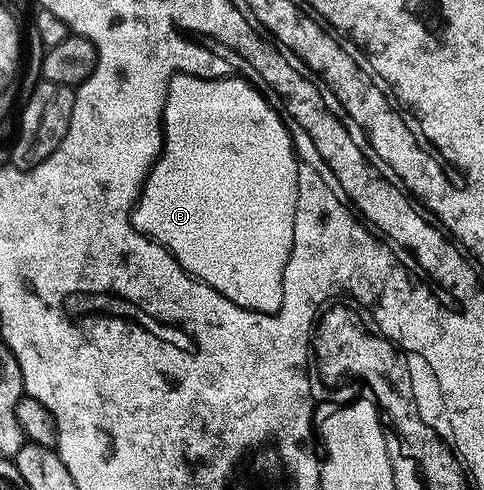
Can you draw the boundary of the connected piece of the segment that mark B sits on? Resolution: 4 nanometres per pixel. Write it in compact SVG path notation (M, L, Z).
M176 73L170 79L168 92L164 95L164 146L158 151L156 162L150 166L148 178L140 189L140 198L132 208L132 225L144 237L156 241L168 251L174 260L196 280L214 287L218 295L226 295L230 303L255 313L276 313L282 307L284 272L294 247L294 215L298 207L298 187L301 162L296 156L292 136L282 118L272 110L272 104L247 81L236 75L228 77L200 77L196 73Z

